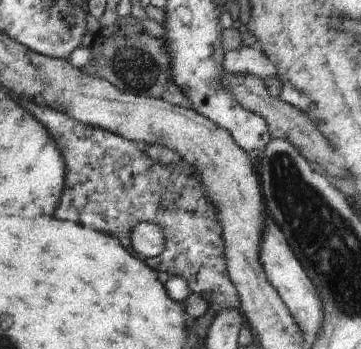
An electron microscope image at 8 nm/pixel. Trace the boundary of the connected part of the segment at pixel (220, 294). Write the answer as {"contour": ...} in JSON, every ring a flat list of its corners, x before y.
{"contour":[[35,102,23,104,23,108,53,136,65,160,67,176,53,218,73,220,77,224,97,228,97,232,107,232,129,252,133,252,131,230,143,222,153,224,163,236,163,250,155,258,145,258,145,264,151,270,165,278,183,278,191,294,197,292,197,286,201,294,209,292,211,298,207,300,207,306,213,310,213,316,221,310,239,308,237,292,231,288,223,264,225,244,221,224,217,222,217,210,211,206,207,190,199,184,199,176,193,166,183,158,173,166,159,164,147,158,137,142,79,124,57,110,37,106]]}

